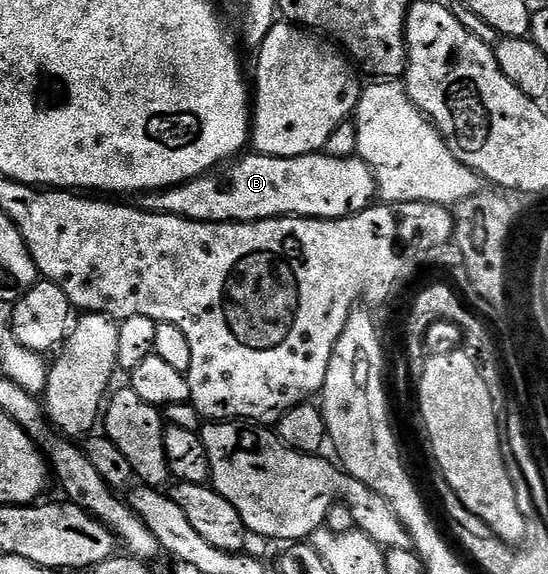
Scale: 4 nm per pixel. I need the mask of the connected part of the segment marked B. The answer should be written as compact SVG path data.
M312 152L309 156L261 156L259 154L241 155L231 162L200 176L197 180L188 180L185 184L178 184L175 188L166 188L159 192L150 192L143 197L143 211L161 212L167 216L184 216L187 220L201 220L207 224L252 224L256 220L274 220L278 216L302 216L310 220L341 220L347 216L358 214L362 210L373 207L377 199L376 179L365 160L359 158L346 159L344 157L332 157L320 152Z

